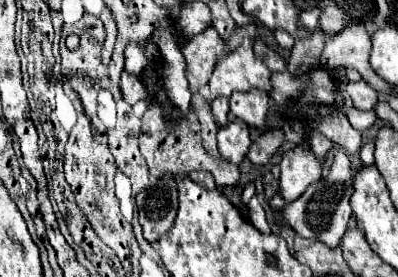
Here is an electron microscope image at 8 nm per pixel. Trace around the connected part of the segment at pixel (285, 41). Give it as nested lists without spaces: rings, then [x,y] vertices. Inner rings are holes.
[[[275,30],[275,32],[273,32],[273,36],[275,36],[277,44],[279,44],[283,50],[291,50],[291,48],[293,48],[293,44],[295,44],[293,36],[291,36],[289,32],[285,32],[285,30]]]

